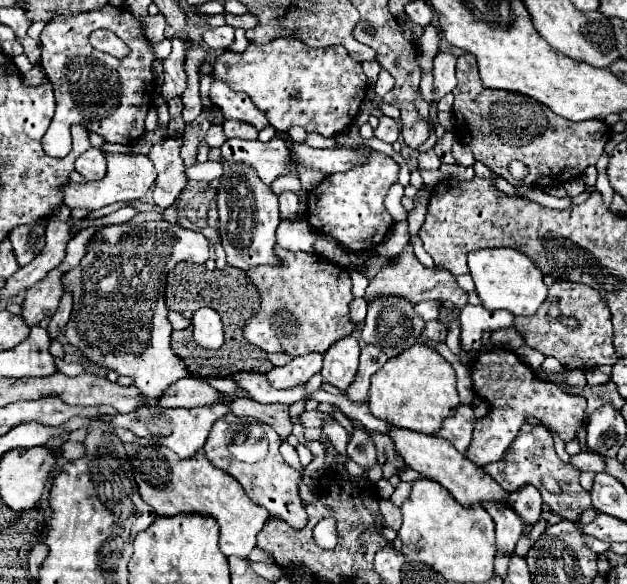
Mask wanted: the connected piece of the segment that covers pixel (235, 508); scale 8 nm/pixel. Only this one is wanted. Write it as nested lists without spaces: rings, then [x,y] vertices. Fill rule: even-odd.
[[[137,439],[135,443],[125,445],[131,459],[133,475],[139,487],[139,493],[147,505],[151,505],[159,517],[171,517],[179,513],[201,513],[217,519],[221,537],[219,549],[229,555],[247,557],[255,543],[257,533],[263,529],[263,523],[269,519],[265,507],[251,501],[241,487],[241,483],[229,473],[213,467],[205,453],[191,455],[189,459],[177,457],[171,449],[153,445],[147,439]]]

